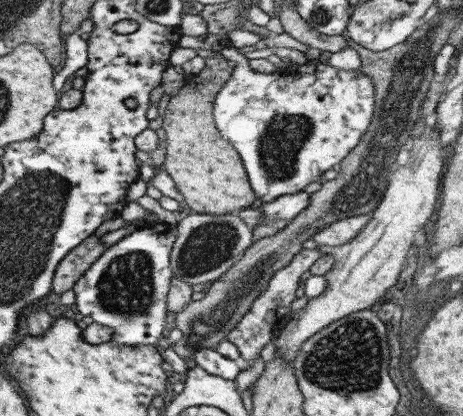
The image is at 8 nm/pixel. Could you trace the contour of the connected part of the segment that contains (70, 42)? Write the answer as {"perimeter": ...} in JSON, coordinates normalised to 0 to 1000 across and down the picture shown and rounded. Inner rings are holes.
{"perimeter":[[[168,79],[143,87],[138,99],[136,163],[114,180],[110,200],[121,221],[132,219],[147,183],[190,154],[190,111]]]}

